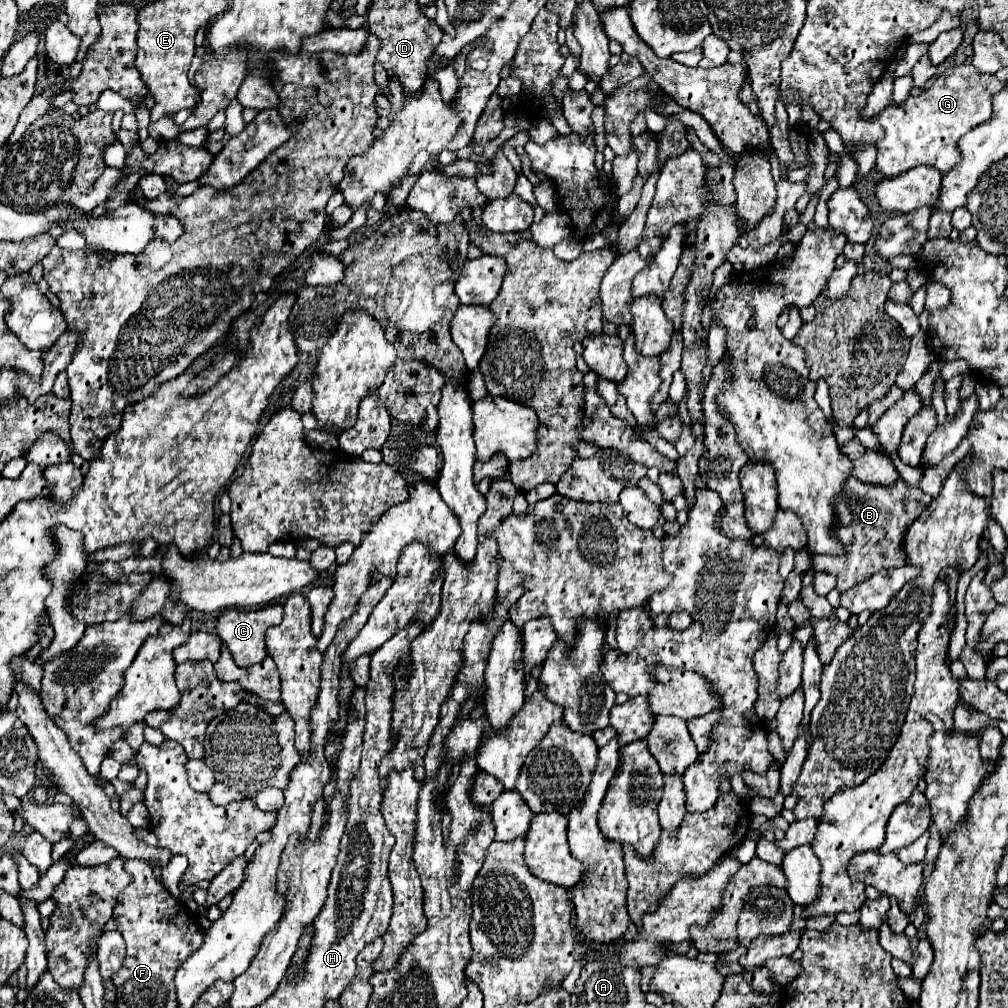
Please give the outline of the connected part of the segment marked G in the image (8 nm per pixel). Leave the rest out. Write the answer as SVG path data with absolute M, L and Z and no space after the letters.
M954 66L940 74L928 90L922 90L920 96L908 96L902 104L888 106L880 116L872 118L884 128L884 138L876 142L878 158L874 170L882 178L894 178L918 164L930 164L940 172L948 172L960 160L956 148L958 140L990 118L990 96L1004 86L1006 82L976 72L972 66Z

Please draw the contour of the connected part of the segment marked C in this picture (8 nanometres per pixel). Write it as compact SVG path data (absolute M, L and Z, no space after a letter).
M264 606L260 610L228 610L216 622L220 640L228 646L234 662L240 668L250 668L264 660L266 644L264 634L268 626L282 620L282 606Z

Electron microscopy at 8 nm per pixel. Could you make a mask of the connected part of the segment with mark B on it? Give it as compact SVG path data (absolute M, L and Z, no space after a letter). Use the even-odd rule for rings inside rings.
M848 478L840 494L836 496L834 534L842 542L846 556L812 556L814 572L828 572L836 576L836 588L840 592L860 584L872 574L904 564L904 516L906 516L906 490L914 490L898 480L894 486L864 484L856 478ZM890 490L896 490L894 502L890 502Z

